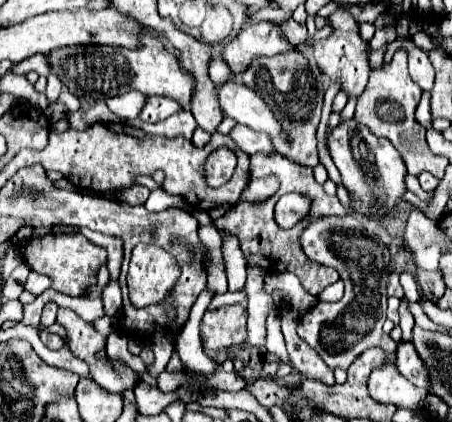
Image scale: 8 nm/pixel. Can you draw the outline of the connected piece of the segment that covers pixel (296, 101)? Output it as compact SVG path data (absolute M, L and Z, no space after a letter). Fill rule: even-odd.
M292 49L288 53L278 53L274 57L256 57L250 63L250 69L242 71L244 85L254 89L272 107L274 115L278 117L282 127L292 137L290 143L284 137L272 139L274 149L282 157L286 157L290 161L298 161L298 165L306 165L306 167L316 167L318 165L316 129L318 129L318 123L320 123L326 79L328 77L316 65L312 69L306 55L300 53L298 49Z

